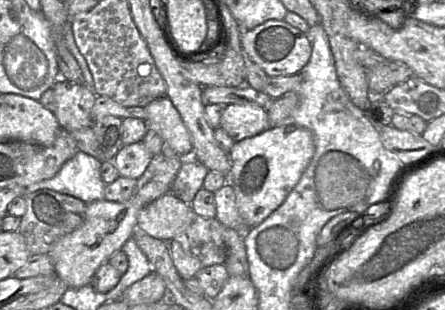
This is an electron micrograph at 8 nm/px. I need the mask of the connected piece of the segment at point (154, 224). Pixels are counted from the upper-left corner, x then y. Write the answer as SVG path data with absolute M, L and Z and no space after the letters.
M168 192L139 212L137 226L148 235L169 242L187 229L197 216L191 204Z

